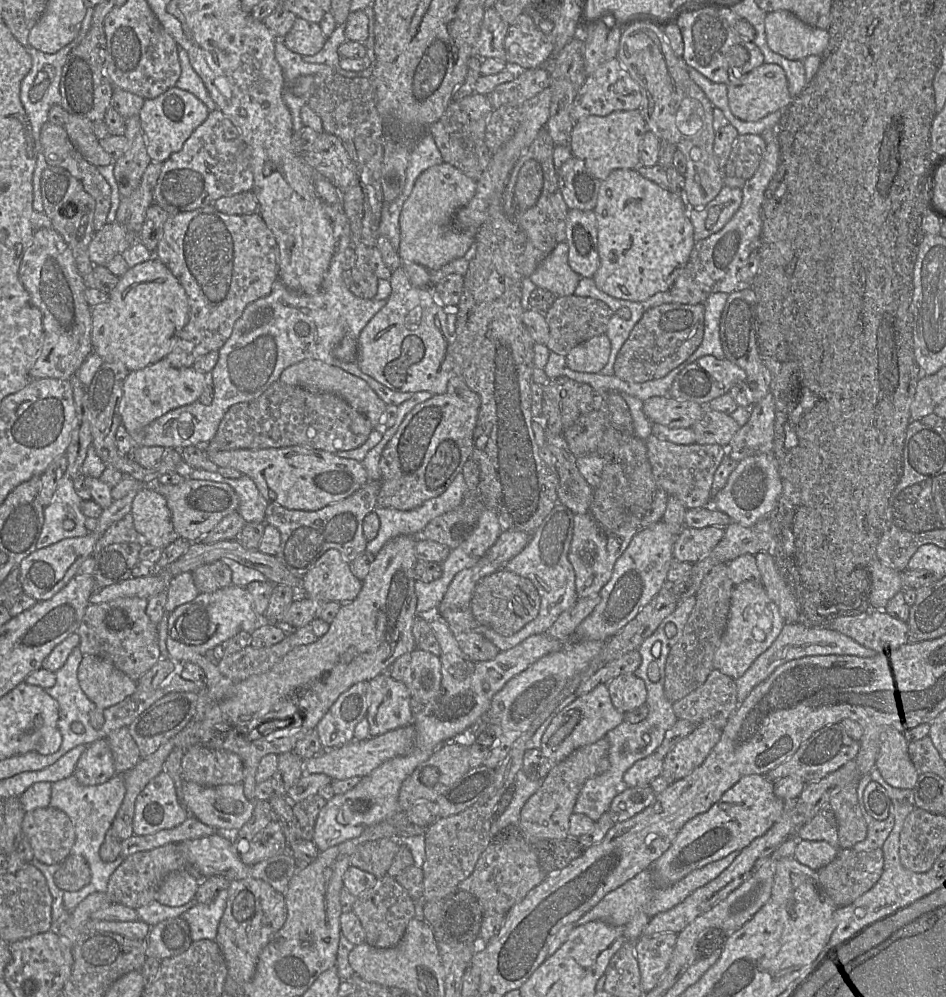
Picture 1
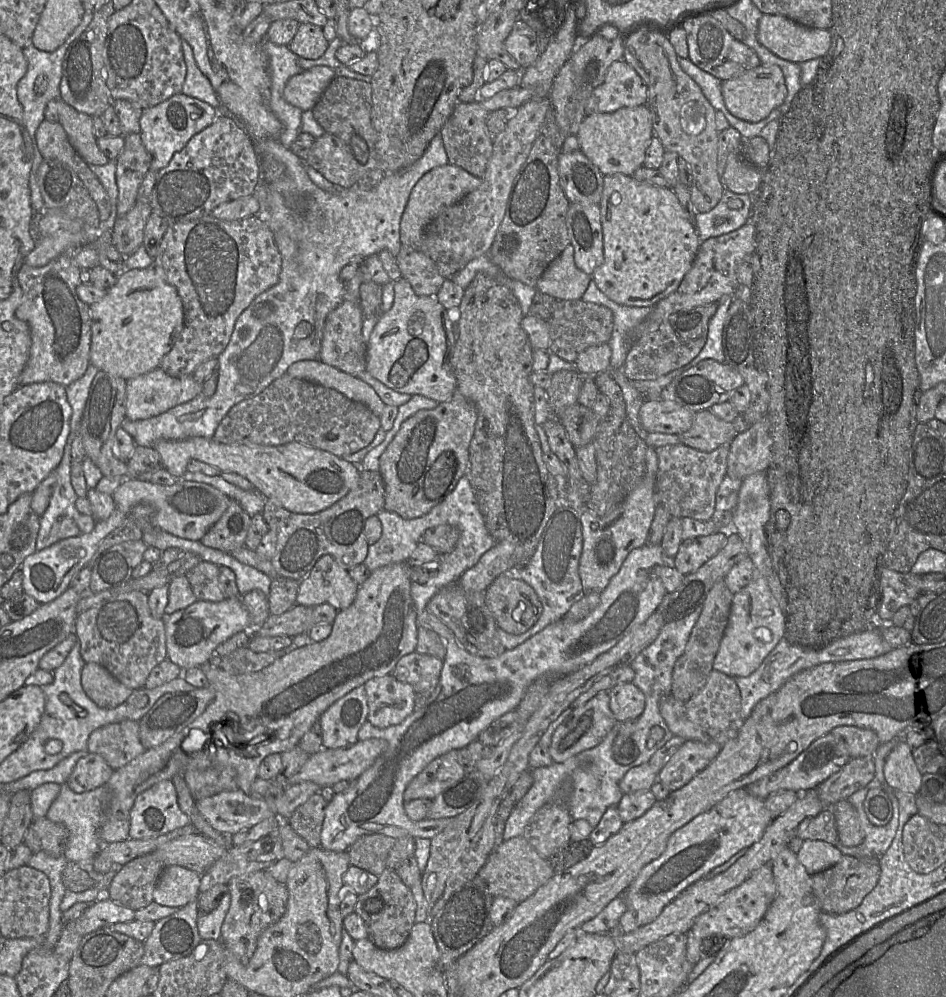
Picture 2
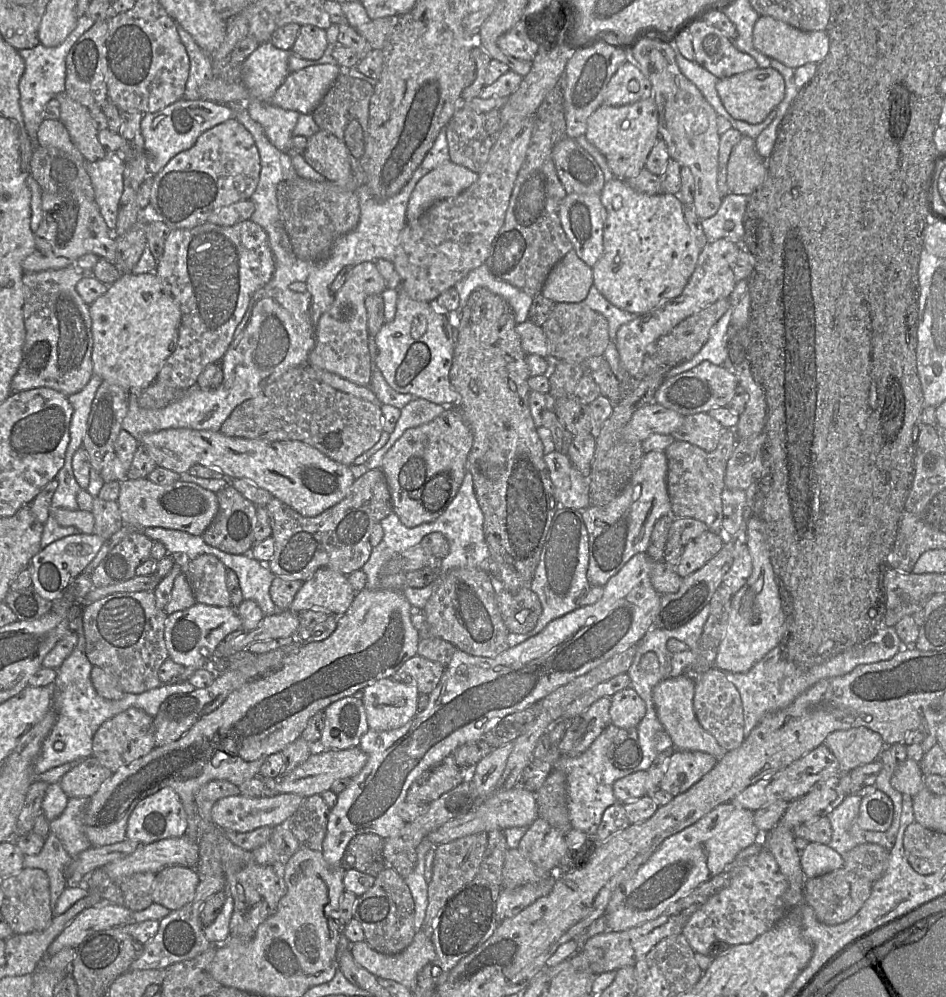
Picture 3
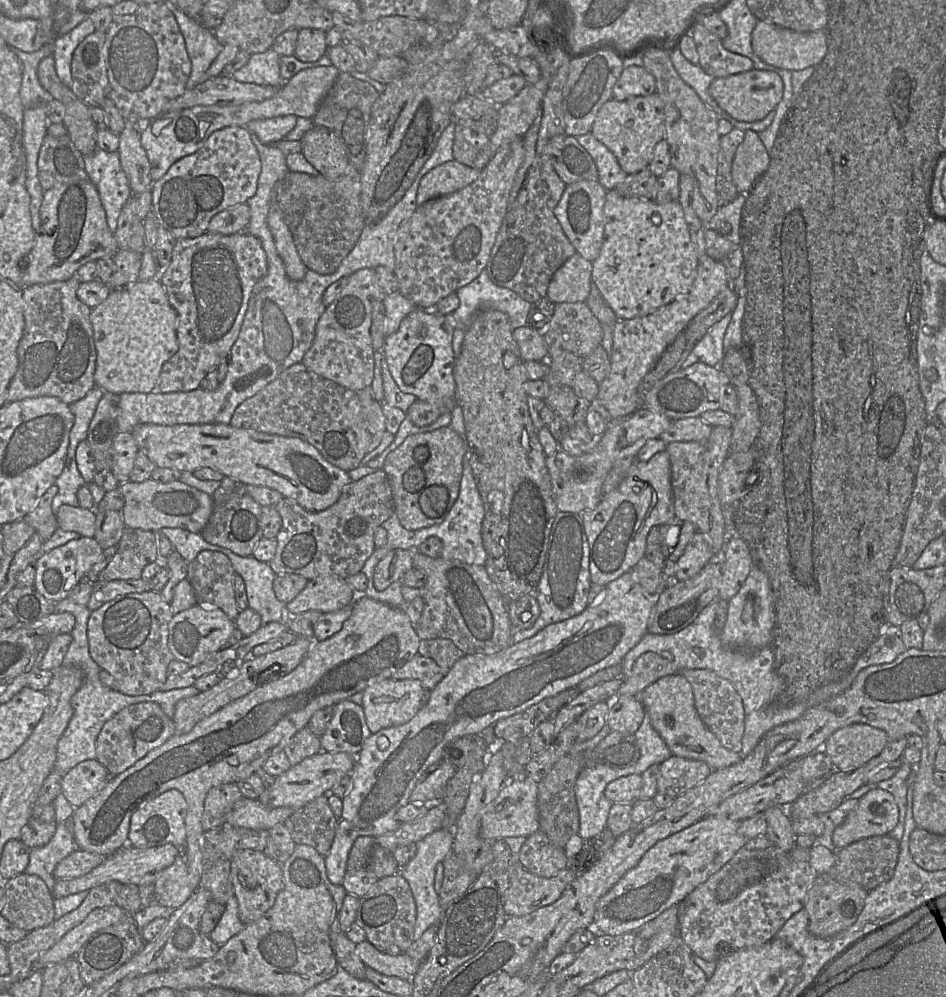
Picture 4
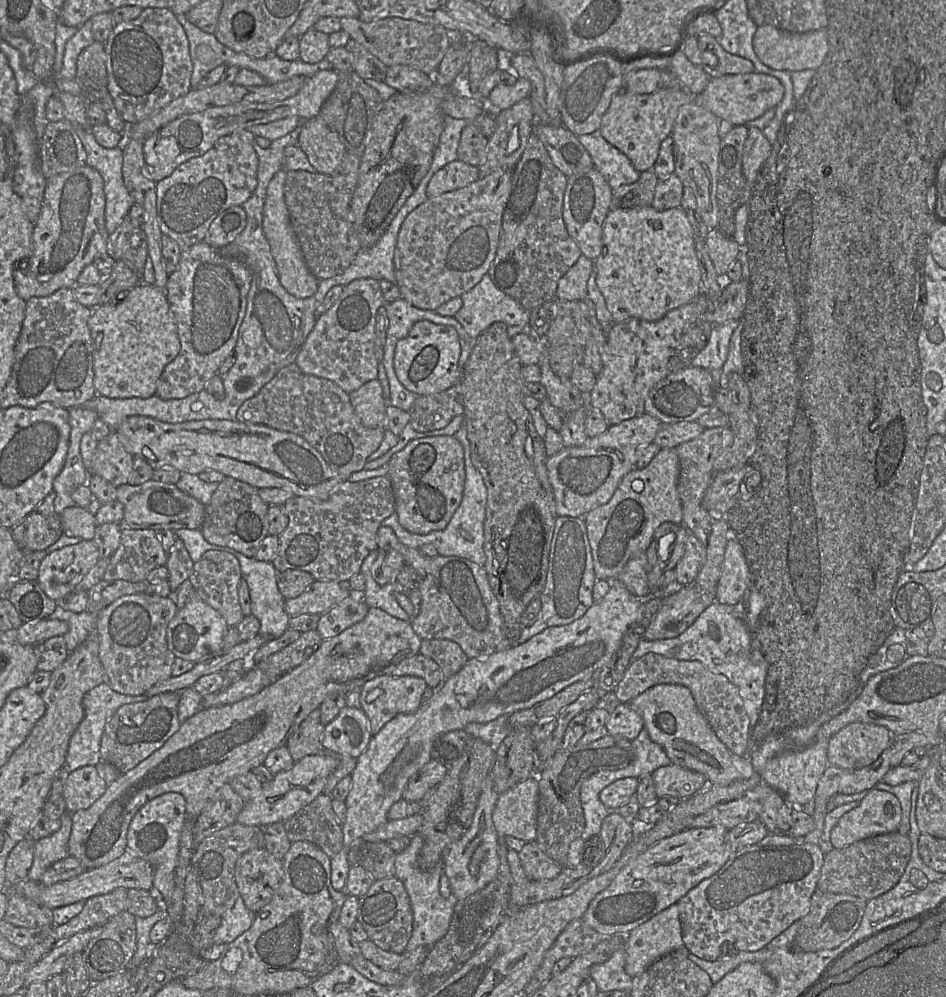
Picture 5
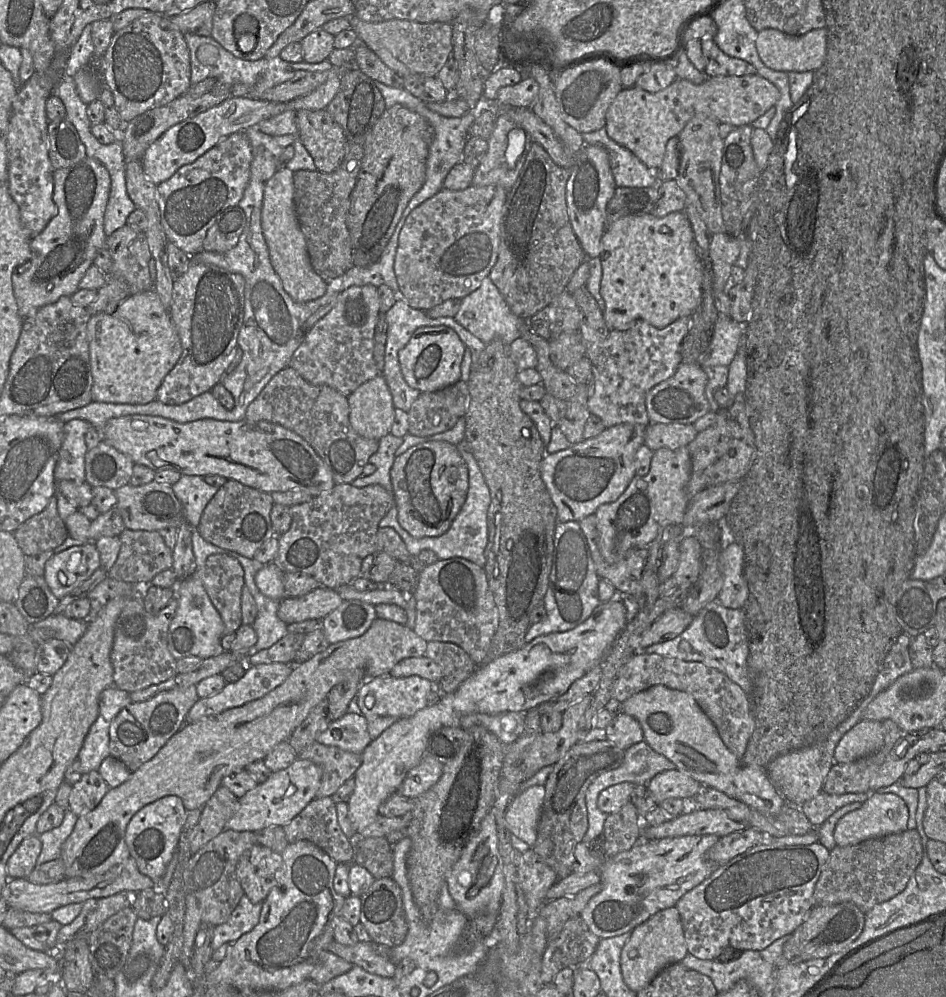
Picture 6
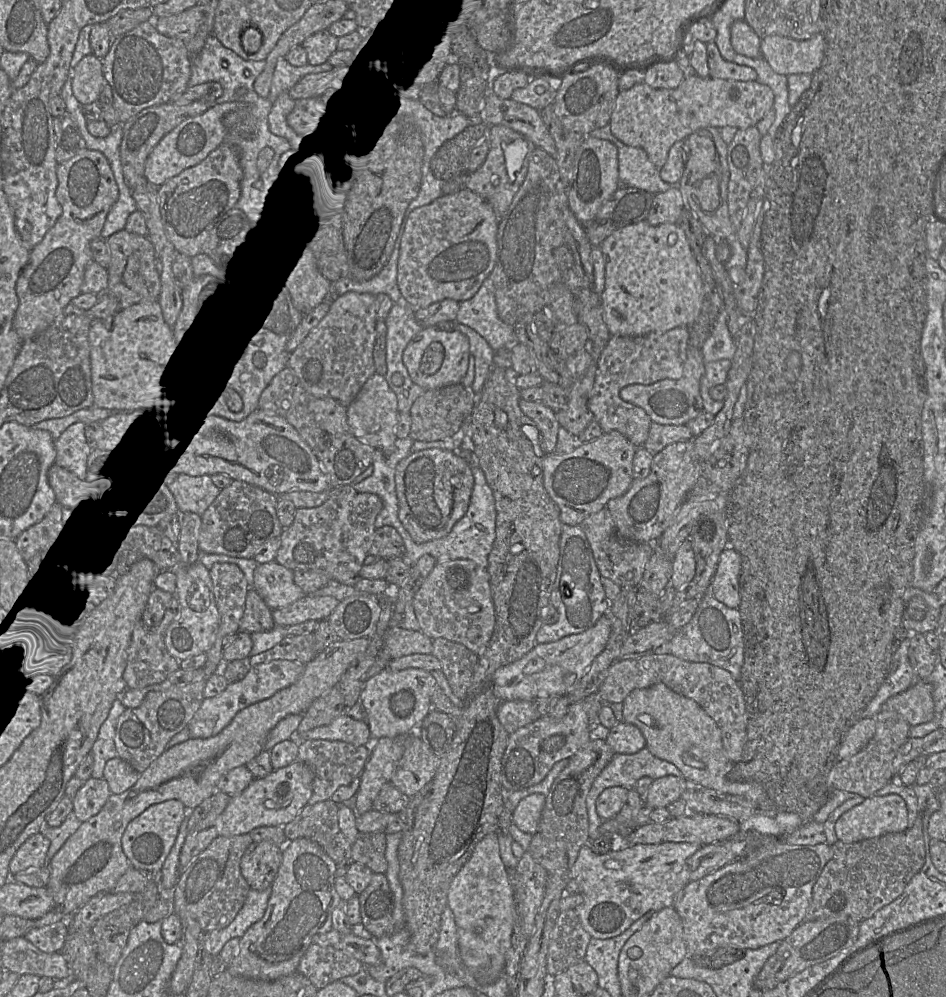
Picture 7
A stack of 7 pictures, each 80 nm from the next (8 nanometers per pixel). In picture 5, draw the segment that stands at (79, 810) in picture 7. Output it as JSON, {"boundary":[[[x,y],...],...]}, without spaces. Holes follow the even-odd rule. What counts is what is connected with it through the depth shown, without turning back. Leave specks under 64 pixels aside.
{"boundary":[[[87,765],[69,772],[62,794],[67,812],[89,808],[104,794],[107,786],[96,766]]]}

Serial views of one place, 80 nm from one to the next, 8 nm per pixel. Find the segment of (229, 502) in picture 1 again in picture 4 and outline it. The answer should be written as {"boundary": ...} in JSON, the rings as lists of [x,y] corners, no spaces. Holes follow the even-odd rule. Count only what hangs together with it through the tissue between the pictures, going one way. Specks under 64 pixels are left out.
{"boundary":[[[153,479],[143,482],[120,483],[119,491],[124,497],[121,517],[127,528],[157,531],[161,528],[181,528],[201,533],[212,514],[212,496],[191,487],[180,480],[162,483]]]}

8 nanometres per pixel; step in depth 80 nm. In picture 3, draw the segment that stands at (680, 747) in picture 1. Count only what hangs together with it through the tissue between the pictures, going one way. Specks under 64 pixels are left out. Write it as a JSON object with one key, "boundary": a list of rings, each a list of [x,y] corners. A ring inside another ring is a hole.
{"boundary":[[[675,750],[667,761],[659,788],[673,797],[682,794],[707,774],[717,761],[705,752]]]}

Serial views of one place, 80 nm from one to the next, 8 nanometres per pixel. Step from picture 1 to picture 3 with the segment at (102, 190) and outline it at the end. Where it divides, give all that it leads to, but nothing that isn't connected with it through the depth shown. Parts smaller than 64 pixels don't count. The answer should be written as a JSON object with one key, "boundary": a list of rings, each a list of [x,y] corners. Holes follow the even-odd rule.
{"boundary":[[[42,120],[36,134],[36,145],[62,150],[80,161],[83,167],[87,161],[72,143],[66,127],[60,120]]]}

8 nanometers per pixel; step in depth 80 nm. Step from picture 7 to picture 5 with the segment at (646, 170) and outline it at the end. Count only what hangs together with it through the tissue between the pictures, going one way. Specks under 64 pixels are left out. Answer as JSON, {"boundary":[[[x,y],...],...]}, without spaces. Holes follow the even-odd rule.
{"boundary":[[[599,130],[579,135],[577,139],[588,151],[594,167],[604,176],[612,190],[635,183],[640,178],[641,172],[634,168],[630,159],[608,143]]]}

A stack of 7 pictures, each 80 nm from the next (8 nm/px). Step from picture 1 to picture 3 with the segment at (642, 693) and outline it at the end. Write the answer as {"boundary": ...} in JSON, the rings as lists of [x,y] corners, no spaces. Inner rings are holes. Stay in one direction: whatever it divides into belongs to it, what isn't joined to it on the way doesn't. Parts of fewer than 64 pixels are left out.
{"boundary":[[[631,687],[616,692],[611,697],[609,714],[611,724],[619,729],[637,727],[646,713],[646,704]]]}

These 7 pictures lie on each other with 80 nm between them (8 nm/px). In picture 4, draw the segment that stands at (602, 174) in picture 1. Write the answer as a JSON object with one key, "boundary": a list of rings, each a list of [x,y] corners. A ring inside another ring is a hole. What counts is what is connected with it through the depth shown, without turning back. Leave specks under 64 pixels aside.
{"boundary":[[[657,93],[630,96],[624,101],[612,98],[601,106],[590,133],[615,155],[624,172],[636,174],[648,167],[656,144],[665,139],[664,102]]]}

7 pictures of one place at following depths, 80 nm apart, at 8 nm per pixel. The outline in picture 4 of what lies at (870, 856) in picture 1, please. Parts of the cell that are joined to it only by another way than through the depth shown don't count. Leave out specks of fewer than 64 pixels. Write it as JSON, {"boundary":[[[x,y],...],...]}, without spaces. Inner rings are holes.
{"boundary":[[[830,874],[818,875],[805,898],[804,908],[808,913],[808,930],[816,937],[834,936],[855,923],[868,895],[866,889],[852,882],[843,882]]]}

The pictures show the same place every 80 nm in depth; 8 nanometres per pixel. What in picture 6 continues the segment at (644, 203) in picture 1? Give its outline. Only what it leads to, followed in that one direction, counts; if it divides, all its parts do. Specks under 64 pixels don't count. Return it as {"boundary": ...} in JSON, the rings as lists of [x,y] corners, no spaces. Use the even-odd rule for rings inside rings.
{"boundary":[[[684,211],[662,218],[648,213],[616,220],[602,236],[600,259],[600,294],[610,331],[625,331],[639,320],[662,329],[679,318],[691,317],[700,305],[704,264],[697,255],[694,233]]]}

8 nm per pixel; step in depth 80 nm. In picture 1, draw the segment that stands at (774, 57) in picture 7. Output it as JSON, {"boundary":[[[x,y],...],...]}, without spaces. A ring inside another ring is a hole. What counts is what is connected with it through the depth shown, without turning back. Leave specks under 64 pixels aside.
{"boundary":[[[787,10],[767,13],[765,33],[770,49],[789,60],[821,56],[829,42],[827,29],[812,27]]]}

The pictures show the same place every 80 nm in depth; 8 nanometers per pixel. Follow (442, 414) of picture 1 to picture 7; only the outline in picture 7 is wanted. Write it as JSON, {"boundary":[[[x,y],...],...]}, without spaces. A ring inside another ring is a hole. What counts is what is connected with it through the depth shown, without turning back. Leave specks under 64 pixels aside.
{"boundary":[[[429,448],[412,452],[395,469],[400,522],[417,543],[446,536],[467,512],[473,484],[470,463],[457,451]]]}

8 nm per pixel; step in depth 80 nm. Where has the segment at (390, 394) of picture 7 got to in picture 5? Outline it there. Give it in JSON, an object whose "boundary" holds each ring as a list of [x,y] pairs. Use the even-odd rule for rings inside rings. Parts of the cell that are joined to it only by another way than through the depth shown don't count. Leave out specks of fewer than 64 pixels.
{"boundary":[[[373,379],[349,393],[351,404],[361,423],[369,428],[386,427],[387,403],[378,379]]]}

